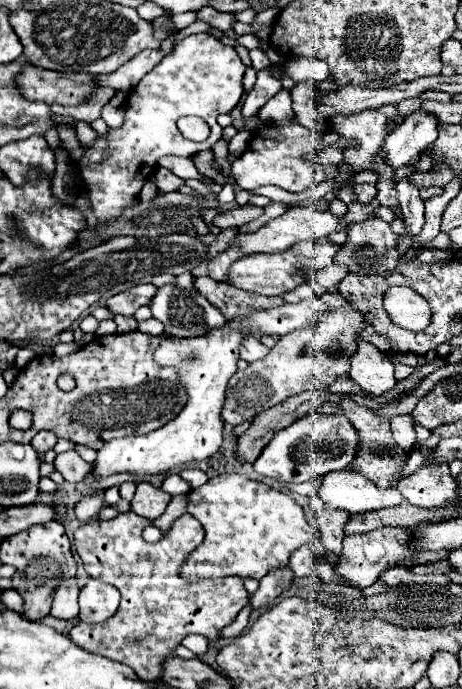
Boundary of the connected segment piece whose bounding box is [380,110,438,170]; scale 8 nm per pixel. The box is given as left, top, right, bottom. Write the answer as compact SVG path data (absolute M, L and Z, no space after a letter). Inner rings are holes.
M414 112L388 134L380 148L380 158L394 170L408 164L414 156L420 156L438 138L438 120L428 112Z

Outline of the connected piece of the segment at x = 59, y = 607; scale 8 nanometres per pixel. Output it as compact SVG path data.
M76 578L64 580L56 590L50 614L54 618L74 620L78 616L78 594L80 594L80 586L78 586Z

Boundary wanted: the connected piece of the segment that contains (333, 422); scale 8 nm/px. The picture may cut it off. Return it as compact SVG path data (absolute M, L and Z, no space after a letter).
M304 416L280 430L268 448L254 462L254 470L266 478L290 484L302 484L332 470L344 470L358 452L358 432L350 420L342 416Z

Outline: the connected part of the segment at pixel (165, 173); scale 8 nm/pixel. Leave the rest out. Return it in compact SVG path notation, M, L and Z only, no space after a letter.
M156 168L152 174L150 174L150 180L156 184L158 192L162 194L168 194L168 192L178 192L182 186L184 186L184 180L174 176L170 170L166 168Z

